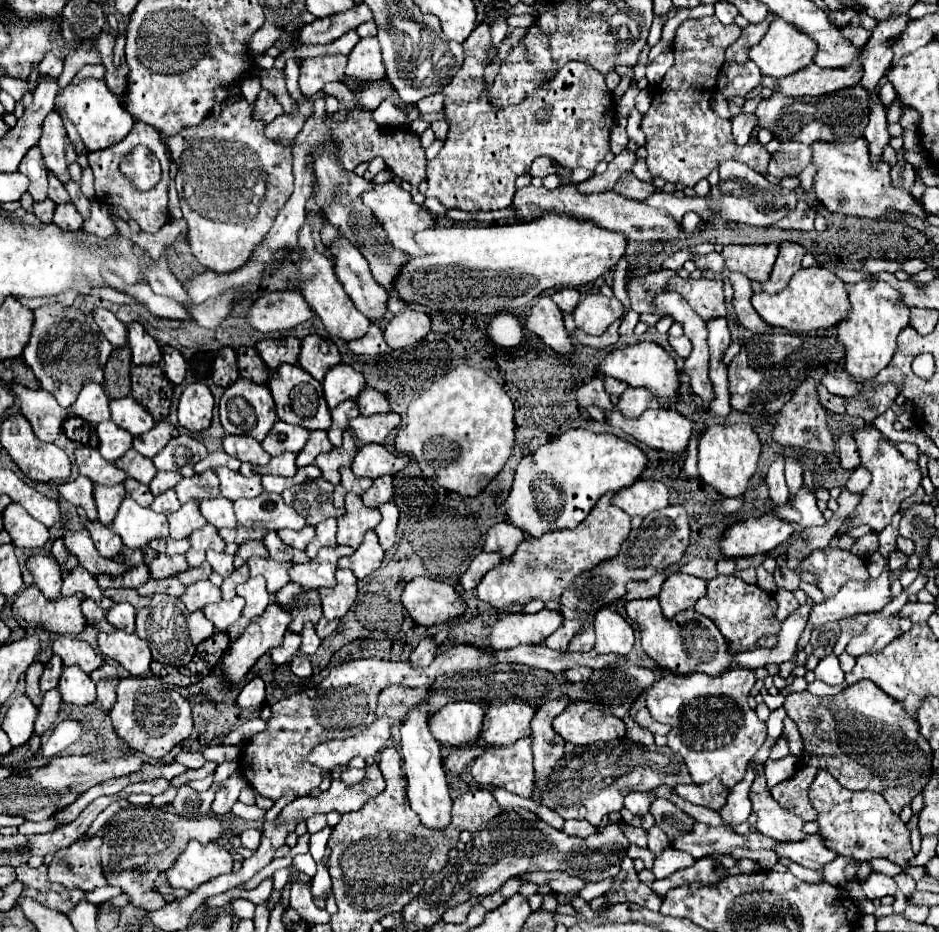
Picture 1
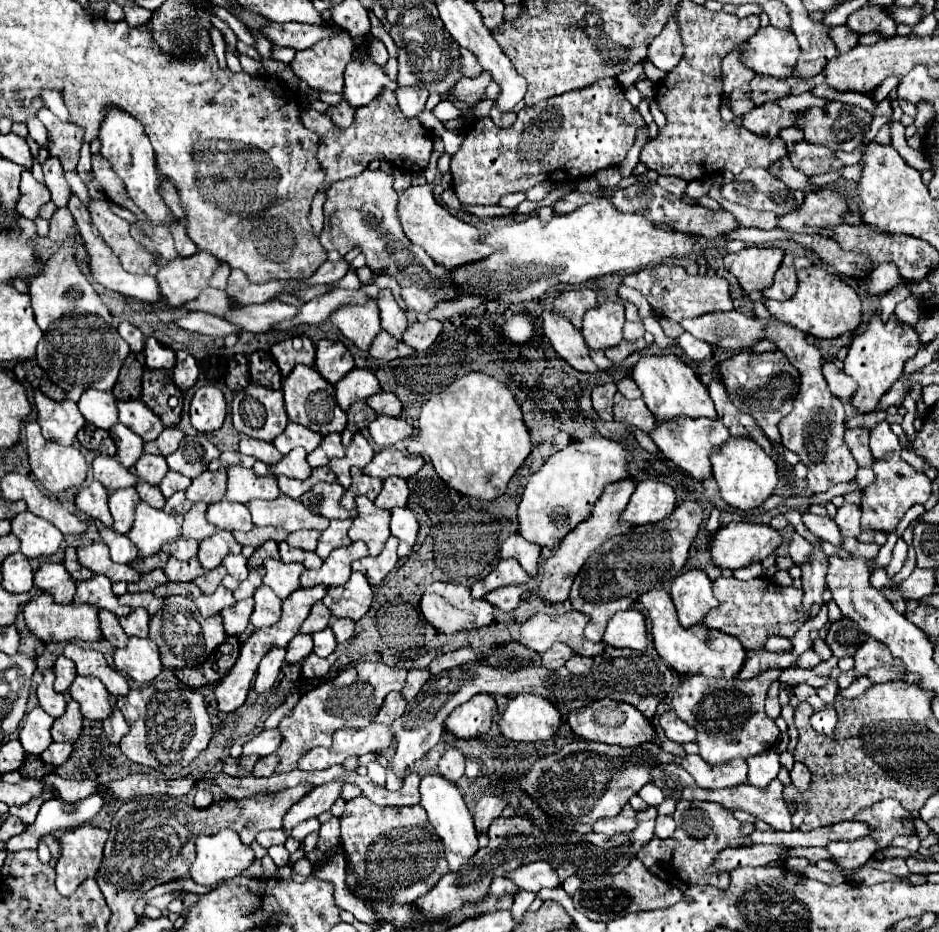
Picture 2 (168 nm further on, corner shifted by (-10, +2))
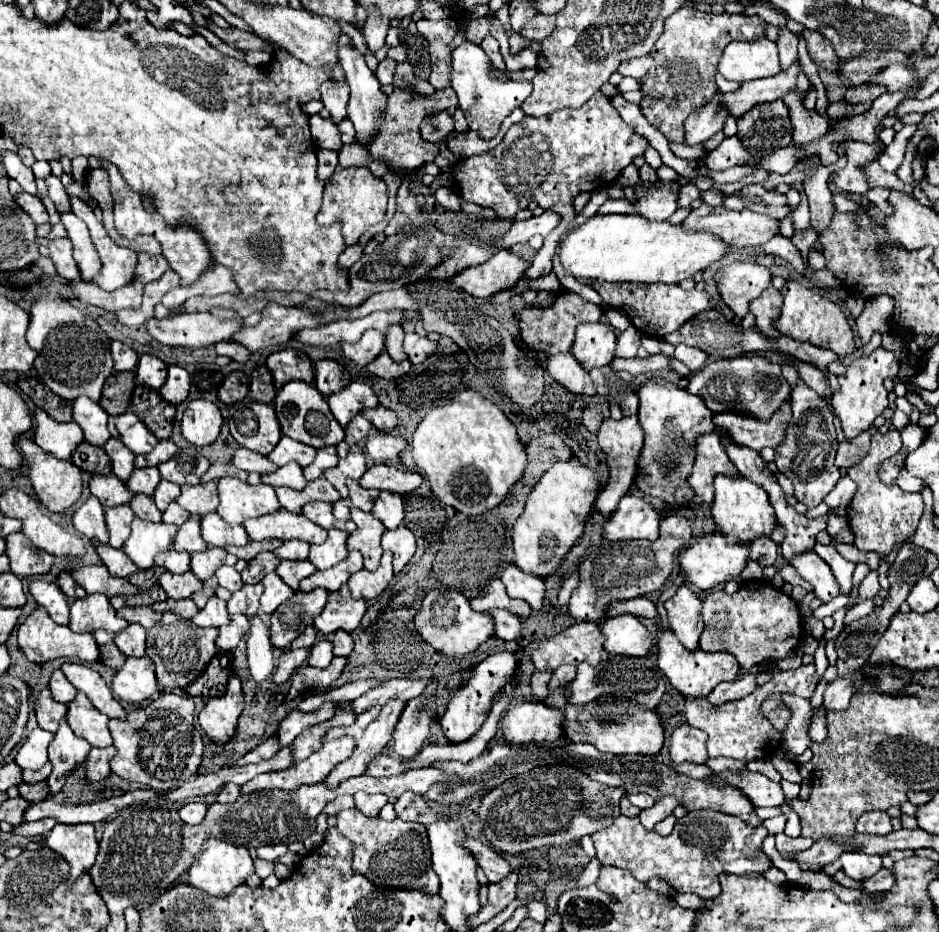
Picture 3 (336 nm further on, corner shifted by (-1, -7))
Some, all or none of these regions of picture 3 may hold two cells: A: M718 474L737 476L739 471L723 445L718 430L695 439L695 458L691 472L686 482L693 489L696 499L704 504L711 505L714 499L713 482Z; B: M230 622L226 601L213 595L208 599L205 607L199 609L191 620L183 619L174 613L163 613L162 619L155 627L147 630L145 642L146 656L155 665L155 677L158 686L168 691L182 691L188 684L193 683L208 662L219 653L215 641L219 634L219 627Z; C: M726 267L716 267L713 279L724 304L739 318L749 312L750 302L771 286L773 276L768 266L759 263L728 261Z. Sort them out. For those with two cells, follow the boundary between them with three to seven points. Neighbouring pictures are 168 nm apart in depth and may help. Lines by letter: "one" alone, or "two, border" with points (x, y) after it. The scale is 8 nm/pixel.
A: one
B: two, border (191, 619), (199, 626), (218, 628)
C: one

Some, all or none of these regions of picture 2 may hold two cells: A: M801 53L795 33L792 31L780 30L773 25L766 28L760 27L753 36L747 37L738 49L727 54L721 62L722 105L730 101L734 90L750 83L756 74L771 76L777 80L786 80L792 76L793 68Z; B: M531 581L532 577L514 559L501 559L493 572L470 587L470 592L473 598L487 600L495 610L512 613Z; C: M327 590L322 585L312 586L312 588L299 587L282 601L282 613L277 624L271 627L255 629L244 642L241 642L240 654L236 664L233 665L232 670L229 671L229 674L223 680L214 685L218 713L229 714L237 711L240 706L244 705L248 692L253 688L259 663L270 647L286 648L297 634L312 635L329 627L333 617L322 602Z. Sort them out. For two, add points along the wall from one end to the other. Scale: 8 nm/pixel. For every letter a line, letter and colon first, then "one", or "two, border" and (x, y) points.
A: two, border (739, 49), (740, 62), (755, 74)
B: two, border (527, 586), (505, 585), (492, 589), (485, 598)
C: two, border (321, 601), (318, 601), (311, 608), (300, 626), (300, 632)

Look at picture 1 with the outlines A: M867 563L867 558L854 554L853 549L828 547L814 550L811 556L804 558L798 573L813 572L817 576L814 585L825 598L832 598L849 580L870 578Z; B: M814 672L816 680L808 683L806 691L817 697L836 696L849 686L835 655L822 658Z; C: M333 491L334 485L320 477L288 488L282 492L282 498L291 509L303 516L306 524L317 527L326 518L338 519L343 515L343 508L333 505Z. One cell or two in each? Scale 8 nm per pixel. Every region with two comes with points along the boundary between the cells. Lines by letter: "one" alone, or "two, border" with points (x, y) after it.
A: one
B: two, border (816, 680), (820, 679), (830, 684), (838, 684), (844, 680)
C: one

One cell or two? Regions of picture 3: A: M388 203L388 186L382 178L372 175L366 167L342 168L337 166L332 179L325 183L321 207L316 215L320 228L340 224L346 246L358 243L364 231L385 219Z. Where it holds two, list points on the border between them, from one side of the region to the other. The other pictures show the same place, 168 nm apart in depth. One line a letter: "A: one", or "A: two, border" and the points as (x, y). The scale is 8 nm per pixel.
A: one

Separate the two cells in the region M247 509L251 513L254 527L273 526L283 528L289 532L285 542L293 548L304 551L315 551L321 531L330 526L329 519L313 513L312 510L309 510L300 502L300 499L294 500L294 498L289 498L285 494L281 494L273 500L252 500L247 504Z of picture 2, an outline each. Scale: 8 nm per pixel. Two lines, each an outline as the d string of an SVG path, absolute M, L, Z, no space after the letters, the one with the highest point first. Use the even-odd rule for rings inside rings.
M285 494L273 500L252 500L247 504L254 527L279 527L290 532L302 529L323 531L330 526L327 518L313 513L300 502Z
M312 529L297 530L296 532L290 532L285 542L293 548L304 551L315 551L315 549L317 549L320 534L321 531Z

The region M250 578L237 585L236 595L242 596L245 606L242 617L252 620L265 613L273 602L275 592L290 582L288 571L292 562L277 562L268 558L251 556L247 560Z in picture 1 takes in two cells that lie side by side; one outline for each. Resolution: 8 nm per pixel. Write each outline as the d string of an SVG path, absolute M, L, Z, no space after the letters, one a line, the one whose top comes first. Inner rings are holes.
M251 556L246 564L249 567L250 577L257 575L264 577L267 591L273 596L275 592L290 582L288 571L291 569L292 562L277 562L271 557L260 558Z
M263 576L250 577L247 581L237 585L236 595L242 596L245 606L242 617L252 620L265 613L267 606L273 602L273 595L266 588L266 580Z

